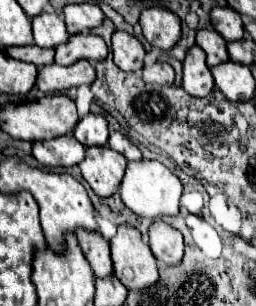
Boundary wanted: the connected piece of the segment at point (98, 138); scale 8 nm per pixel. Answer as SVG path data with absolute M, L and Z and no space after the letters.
M88 114L88 116L80 118L78 128L74 128L74 136L86 148L90 148L90 146L102 148L108 144L108 122L104 116Z

